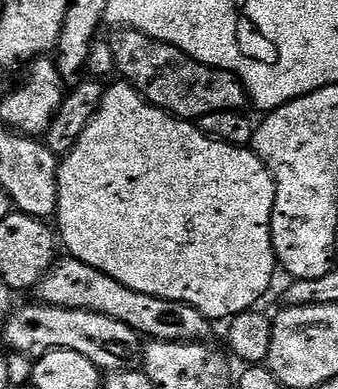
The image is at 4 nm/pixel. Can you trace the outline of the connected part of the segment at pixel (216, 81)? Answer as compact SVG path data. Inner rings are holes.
M118 28L113 33L114 35L109 35L108 41L112 56L116 56L117 73L146 101L165 110L167 114L197 120L208 112L241 111L242 105L247 105L246 90L235 74L212 68L208 64L200 64L200 60L192 60L192 56L180 52L180 48L150 38L144 32Z

